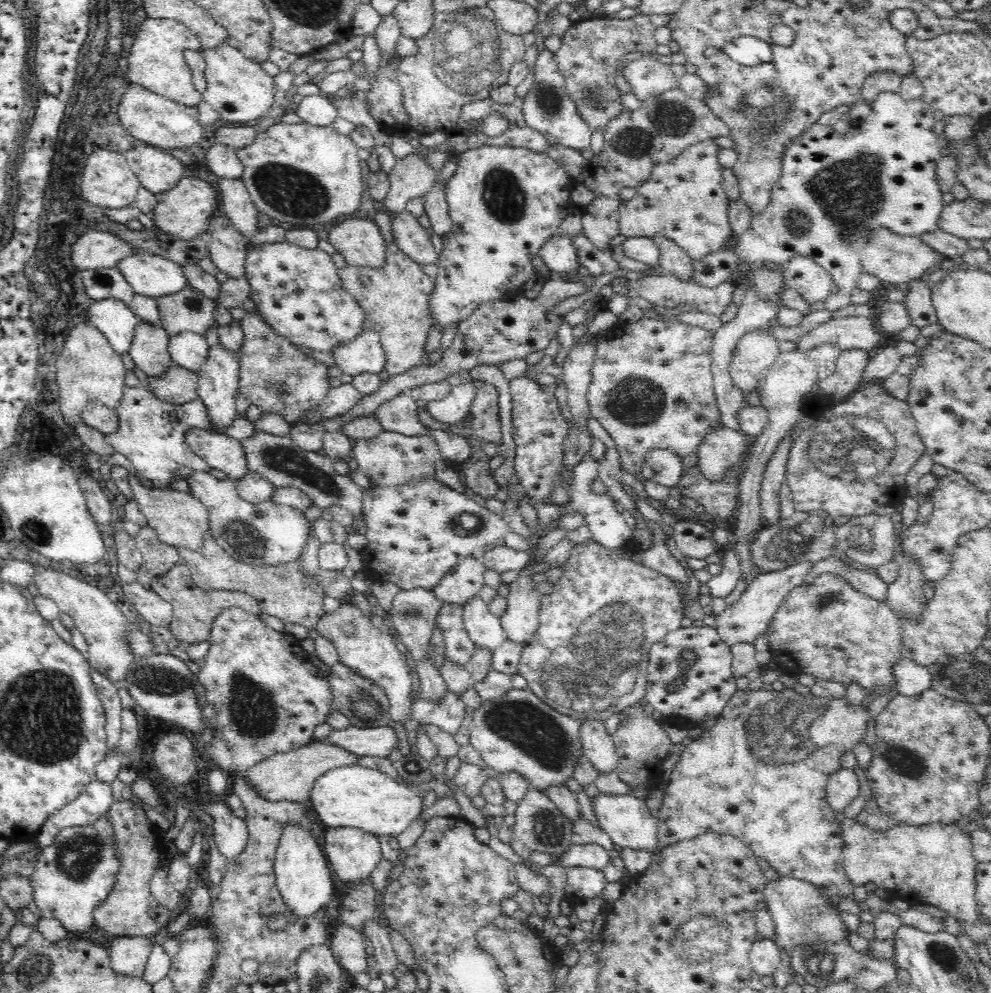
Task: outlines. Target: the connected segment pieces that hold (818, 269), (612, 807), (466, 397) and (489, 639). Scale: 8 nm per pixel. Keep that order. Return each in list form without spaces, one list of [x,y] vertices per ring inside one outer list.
[[[802,255],[790,258],[784,270],[785,283],[807,303],[825,302],[832,294],[833,276],[814,259]]]
[[[602,794],[592,799],[593,810],[598,820],[598,826],[610,835],[617,849],[630,848],[634,850],[656,851],[658,846],[658,821],[652,816],[646,801],[631,795],[616,796],[615,794]]]
[[[472,380],[452,386],[452,391],[443,400],[428,402],[427,411],[442,425],[461,424],[469,416],[477,396]]]
[[[474,596],[472,600],[463,603],[462,611],[464,611],[465,629],[475,646],[488,650],[496,650],[502,646],[507,634],[502,628],[501,617],[494,616],[486,602]]]

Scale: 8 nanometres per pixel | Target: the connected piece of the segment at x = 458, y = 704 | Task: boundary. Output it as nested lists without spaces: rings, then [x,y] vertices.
[[[446,692],[440,702],[416,699],[411,708],[414,719],[424,725],[433,724],[450,734],[456,734],[462,726],[467,704],[453,692]]]

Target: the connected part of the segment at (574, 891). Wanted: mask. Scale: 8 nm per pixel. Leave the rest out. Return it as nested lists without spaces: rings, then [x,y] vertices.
[[[566,867],[568,880],[566,880],[565,899],[572,896],[585,898],[586,900],[597,898],[603,894],[603,890],[608,884],[603,870],[596,870],[586,867]]]

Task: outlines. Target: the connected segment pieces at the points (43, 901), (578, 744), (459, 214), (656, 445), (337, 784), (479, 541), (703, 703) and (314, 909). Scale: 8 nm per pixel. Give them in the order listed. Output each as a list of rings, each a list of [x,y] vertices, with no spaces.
[[[104,812],[92,826],[64,828],[56,836],[54,844],[40,850],[30,881],[34,902],[42,911],[43,918],[60,921],[73,936],[86,936],[95,925],[94,910],[112,892],[118,872],[119,858],[114,846],[113,826]]]
[[[514,687],[505,695],[483,701],[472,715],[470,744],[497,774],[517,772],[529,782],[530,788],[542,793],[552,784],[562,786],[573,777],[583,754],[579,719],[544,704],[530,689]]]
[[[488,145],[459,153],[458,168],[446,182],[446,201],[453,223],[451,229],[439,237],[437,275],[429,300],[433,324],[443,329],[452,324],[457,326],[482,304],[522,295],[522,286],[526,284],[541,284],[541,275],[534,270],[530,256],[538,255],[544,242],[558,235],[562,220],[568,216],[567,207],[573,203],[571,192],[575,186],[565,168],[546,153],[524,147]]]
[[[643,316],[635,322],[616,324],[608,333],[601,334],[591,368],[589,408],[592,416],[614,439],[621,467],[626,472],[632,475],[641,472],[650,452],[655,449],[666,449],[680,459],[697,455],[709,431],[721,426],[711,371],[713,338],[714,332],[678,322],[675,316],[668,321]]]
[[[361,765],[333,768],[319,776],[310,789],[308,802],[326,826],[361,828],[377,837],[383,834],[398,836],[425,808],[420,793],[377,769]]]
[[[436,478],[423,479],[420,483],[402,487],[378,487],[370,484],[368,488],[364,488],[361,513],[365,518],[365,535],[369,541],[366,546],[366,566],[370,570],[376,570],[374,574],[378,574],[380,581],[394,582],[407,591],[413,588],[432,590],[458,561],[468,555],[480,554],[489,547],[498,546],[511,532],[508,521],[504,519],[504,512],[494,513],[466,497],[464,492],[458,492]]]
[[[695,623],[670,631],[650,648],[645,699],[662,714],[666,724],[700,725],[718,717],[737,691],[732,663],[731,647],[718,636],[715,628]]]
[[[305,819],[301,824],[290,824],[284,828],[277,851],[273,869],[276,874],[276,887],[290,909],[290,913],[298,919],[308,919],[328,908],[334,892],[333,872],[330,871],[326,855],[308,828]]]

